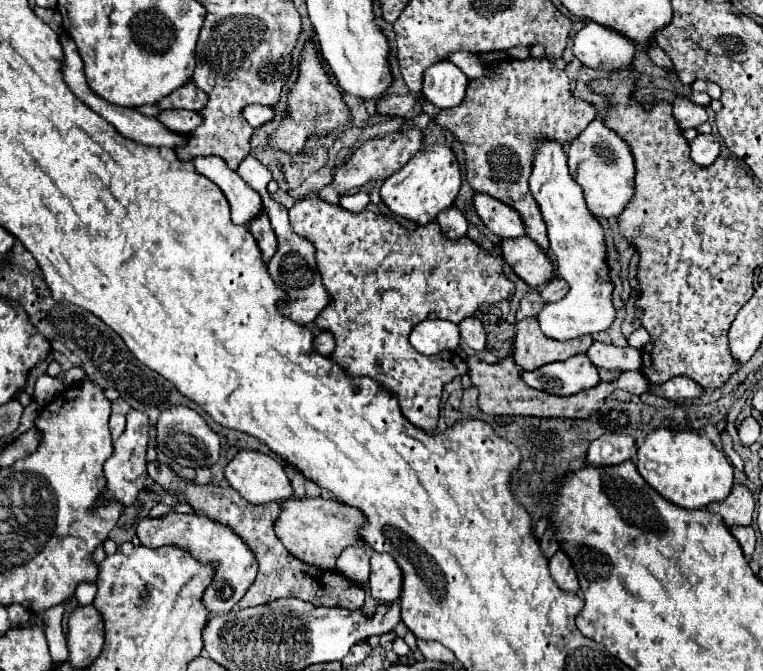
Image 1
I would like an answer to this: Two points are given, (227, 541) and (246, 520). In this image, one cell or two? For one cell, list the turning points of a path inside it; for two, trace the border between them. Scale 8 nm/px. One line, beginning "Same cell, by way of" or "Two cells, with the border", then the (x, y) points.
Two cells, with the border (199, 514), (219, 522), (223, 526), (228, 526), (237, 534), (253, 553), (258, 567)

